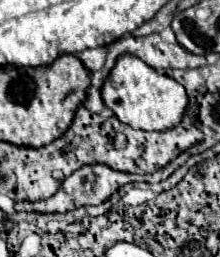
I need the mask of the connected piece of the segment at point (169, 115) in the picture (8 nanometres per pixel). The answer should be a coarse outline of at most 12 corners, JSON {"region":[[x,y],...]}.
{"region":[[130,53],[100,93],[122,123],[174,127],[188,105],[178,81]]}

